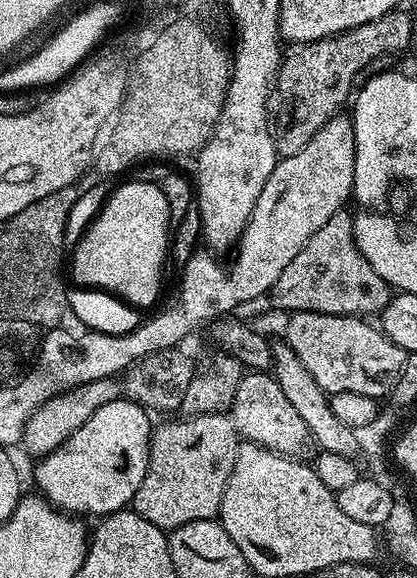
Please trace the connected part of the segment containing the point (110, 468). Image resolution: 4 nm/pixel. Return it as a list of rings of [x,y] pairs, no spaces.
[[[124,398],[96,408],[63,446],[36,461],[36,491],[54,508],[78,518],[104,518],[128,509],[143,482],[143,474],[147,474],[149,443],[155,427],[148,415],[142,405]]]

